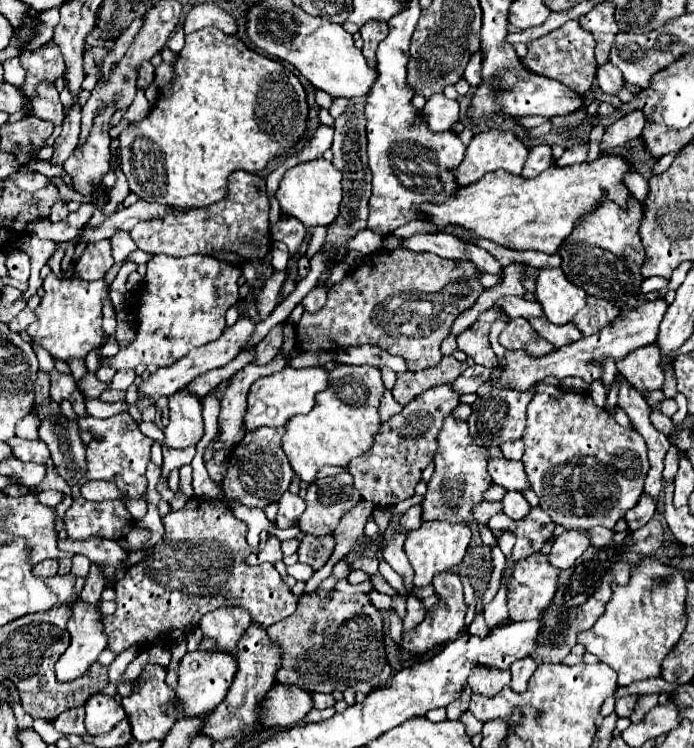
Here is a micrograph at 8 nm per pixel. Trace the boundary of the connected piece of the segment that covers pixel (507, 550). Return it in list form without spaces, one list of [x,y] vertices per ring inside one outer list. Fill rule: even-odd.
[[[505,532],[498,538],[498,546],[504,553],[506,560],[508,561],[511,556],[512,549],[516,542],[516,537],[510,532]]]

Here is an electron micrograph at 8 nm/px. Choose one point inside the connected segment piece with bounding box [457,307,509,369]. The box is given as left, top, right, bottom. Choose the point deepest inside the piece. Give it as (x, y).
(473, 342)

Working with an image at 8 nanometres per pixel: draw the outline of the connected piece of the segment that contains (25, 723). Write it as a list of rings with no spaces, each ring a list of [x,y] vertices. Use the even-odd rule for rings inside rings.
[[[13,701],[13,703],[11,703],[11,707],[13,707],[13,711],[15,711],[17,725],[19,725],[19,727],[31,727],[31,723],[33,723],[33,717],[29,717],[29,715],[23,711],[23,707],[19,705],[19,701]]]

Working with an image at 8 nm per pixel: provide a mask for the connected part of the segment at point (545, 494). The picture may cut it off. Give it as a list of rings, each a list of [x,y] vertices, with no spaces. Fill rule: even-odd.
[[[535,383],[535,397],[527,405],[527,429],[523,433],[525,453],[521,457],[531,481],[533,491],[539,497],[539,507],[553,519],[553,523],[565,529],[591,529],[595,525],[613,529],[615,523],[637,505],[643,493],[643,481],[649,471],[647,445],[639,433],[625,429],[601,407],[597,407],[589,393],[569,393],[555,385]]]

